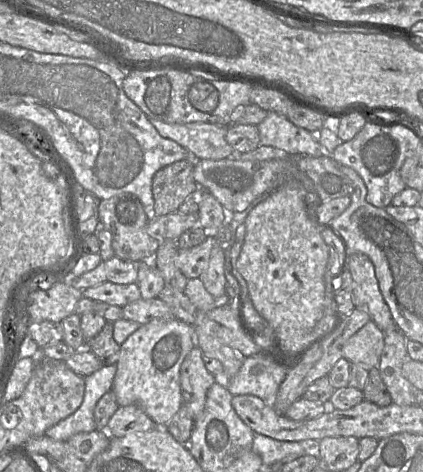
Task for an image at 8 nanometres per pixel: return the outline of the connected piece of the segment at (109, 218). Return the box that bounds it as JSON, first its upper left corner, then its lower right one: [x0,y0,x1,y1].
[99,193,160,261]

